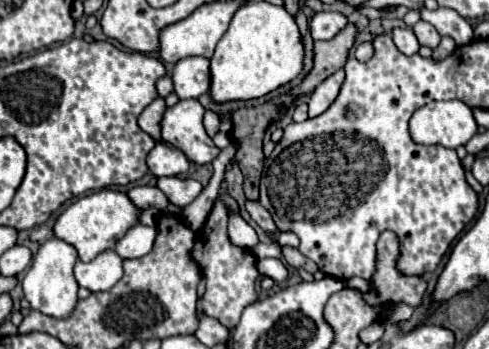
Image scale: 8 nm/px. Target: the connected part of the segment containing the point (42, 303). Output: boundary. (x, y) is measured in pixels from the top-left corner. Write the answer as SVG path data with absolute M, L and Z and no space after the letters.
M57 237L45 241L37 255L33 257L33 263L29 267L29 271L25 273L25 279L23 279L23 293L25 293L25 299L29 301L31 309L43 313L43 315L49 315L49 317L57 317L57 319L67 319L79 297L77 297L77 281L73 277L73 265L77 261L77 253L75 253L75 247L65 243L65 241L59 241Z

